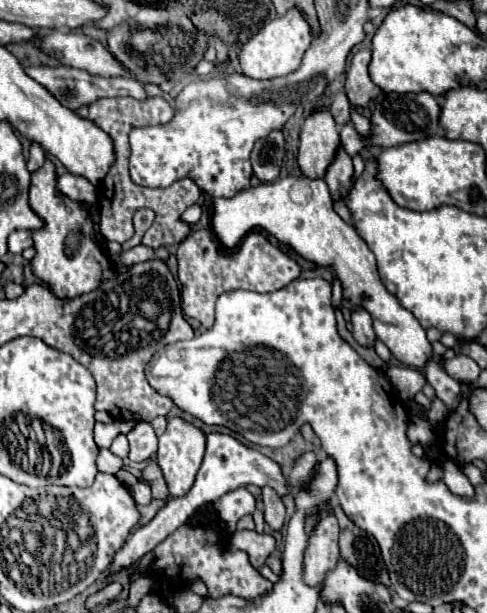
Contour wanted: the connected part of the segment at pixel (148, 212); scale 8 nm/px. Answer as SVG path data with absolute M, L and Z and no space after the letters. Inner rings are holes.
M138 209L138 211L134 213L134 235L132 235L132 239L128 239L126 243L122 243L122 251L128 251L128 249L140 245L140 239L142 239L142 235L148 231L148 227L152 225L154 217L156 217L156 215L152 213L152 209Z

